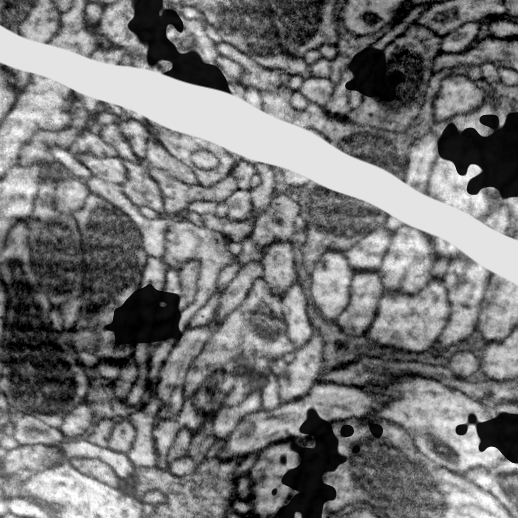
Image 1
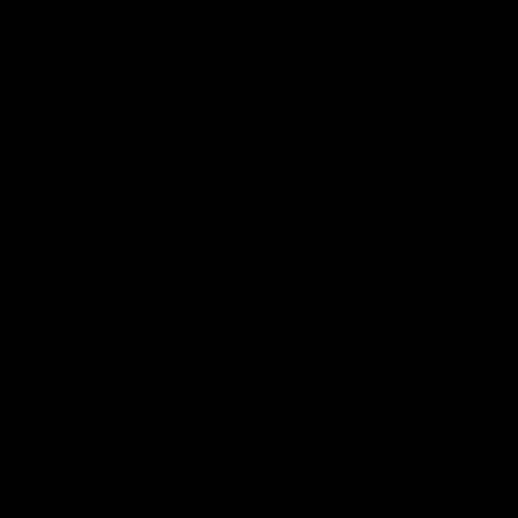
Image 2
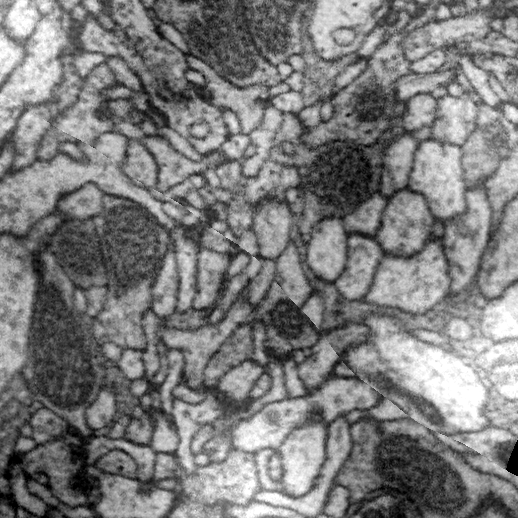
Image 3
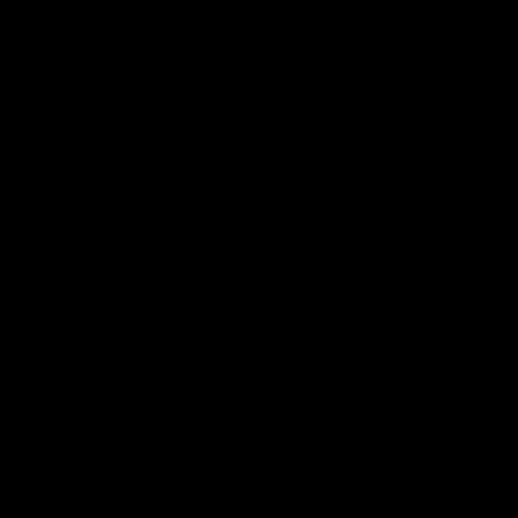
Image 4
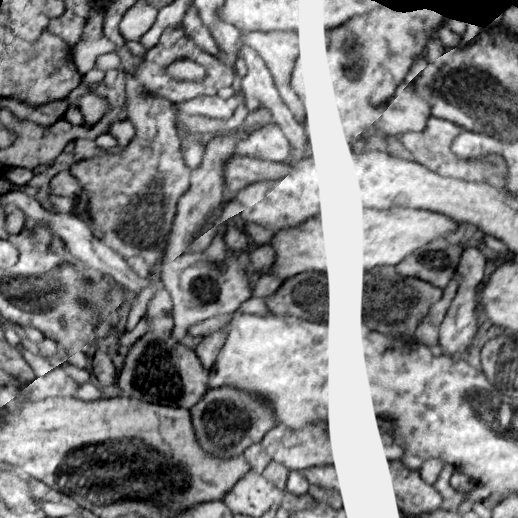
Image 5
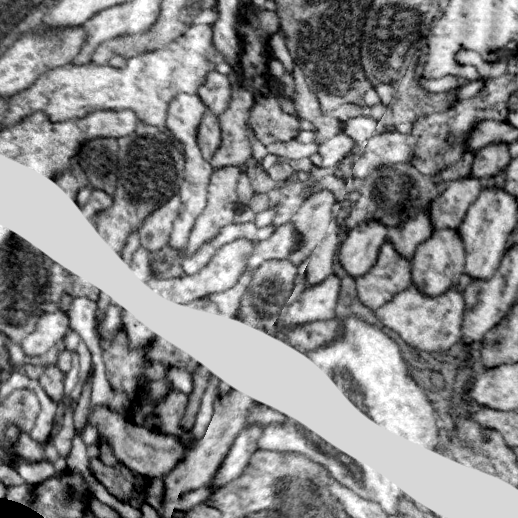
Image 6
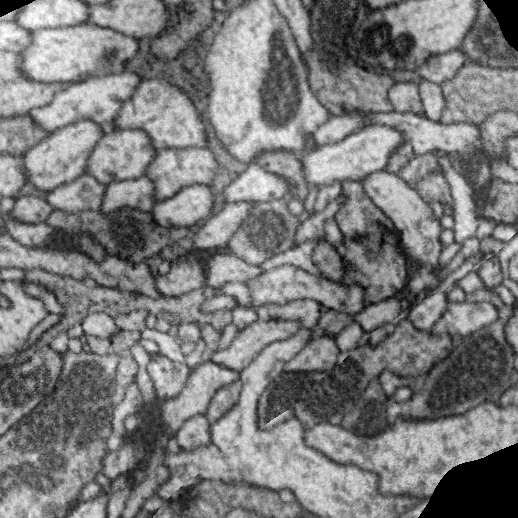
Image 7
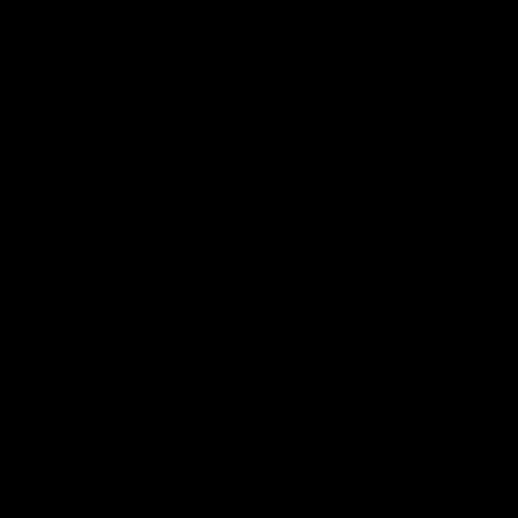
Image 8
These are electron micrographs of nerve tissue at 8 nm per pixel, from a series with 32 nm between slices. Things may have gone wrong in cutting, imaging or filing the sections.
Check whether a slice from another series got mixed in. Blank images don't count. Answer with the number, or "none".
5

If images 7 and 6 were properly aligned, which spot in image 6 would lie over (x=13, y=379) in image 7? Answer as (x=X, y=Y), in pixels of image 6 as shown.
(x=402, y=30)

